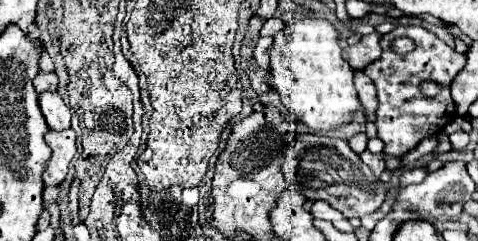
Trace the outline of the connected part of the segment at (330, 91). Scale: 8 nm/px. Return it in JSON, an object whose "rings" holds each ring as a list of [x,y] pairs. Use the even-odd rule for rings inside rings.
{"rings":[[[325,18],[293,20],[287,26],[287,32],[283,28],[281,34],[275,36],[269,54],[271,54],[271,76],[273,76],[271,84],[279,92],[281,102],[287,106],[287,110],[295,120],[305,122],[309,128],[313,128],[313,132],[325,132],[351,120],[351,114],[359,108],[357,90],[353,86],[353,68],[343,60],[339,46],[339,32],[329,20]]]}

